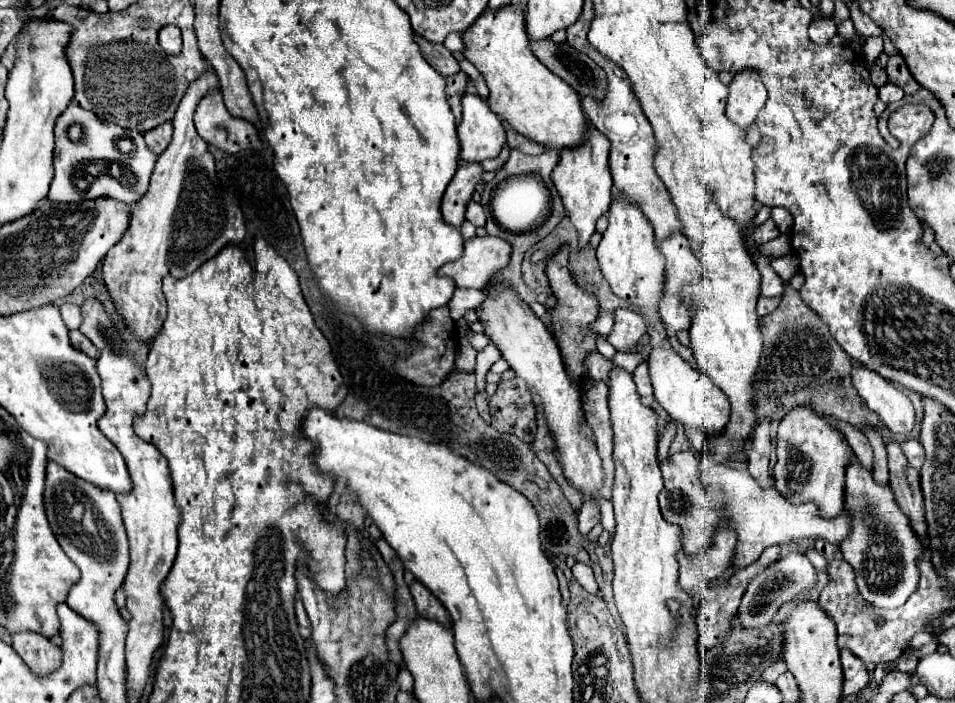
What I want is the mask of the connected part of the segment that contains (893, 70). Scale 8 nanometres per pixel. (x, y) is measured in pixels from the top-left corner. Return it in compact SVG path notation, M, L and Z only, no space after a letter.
M891 56L887 66L885 66L885 72L889 76L889 82L897 84L905 94L915 94L921 86L915 82L915 78L911 76L909 68L905 66L905 60L901 60L901 56Z

